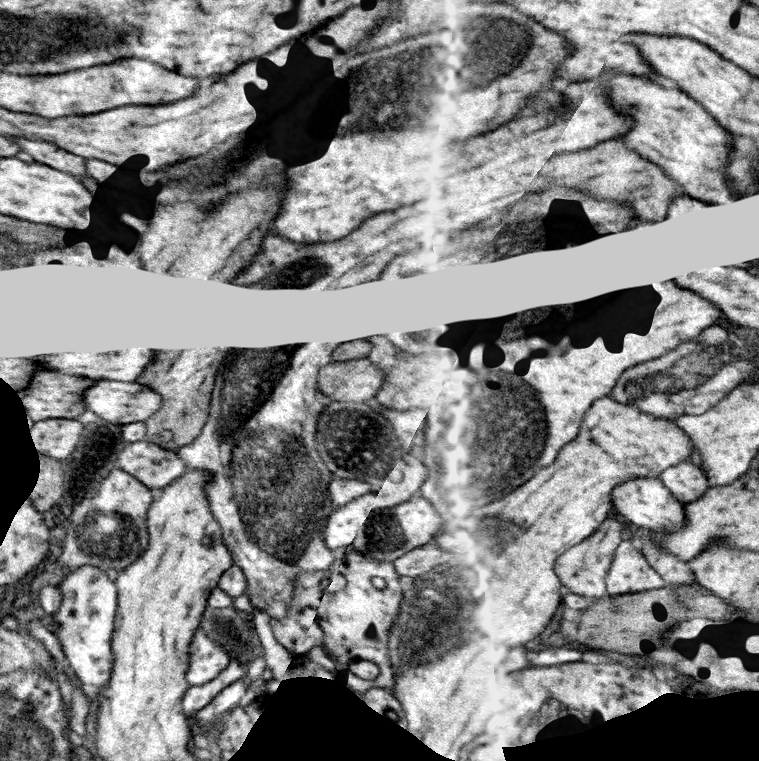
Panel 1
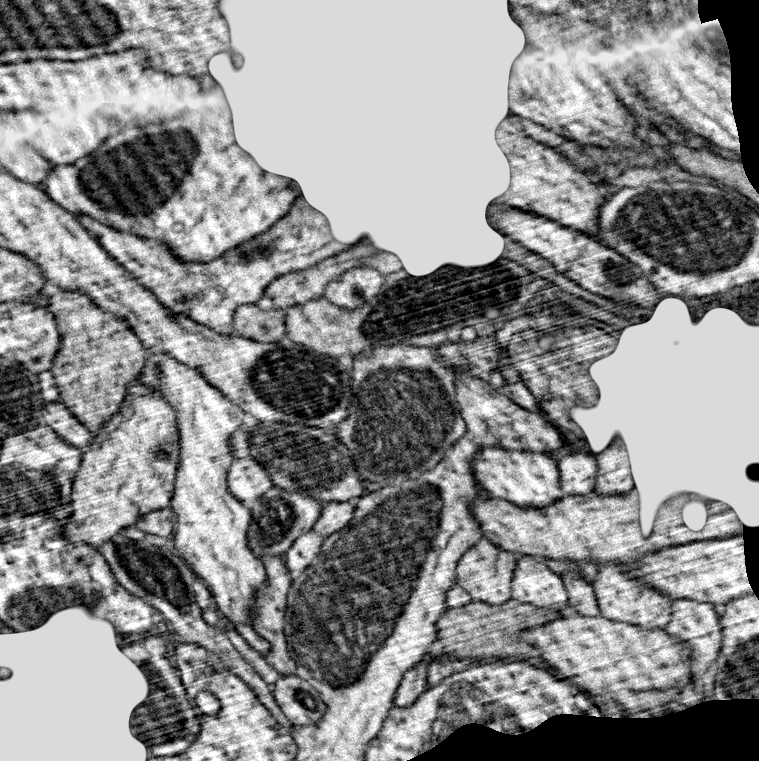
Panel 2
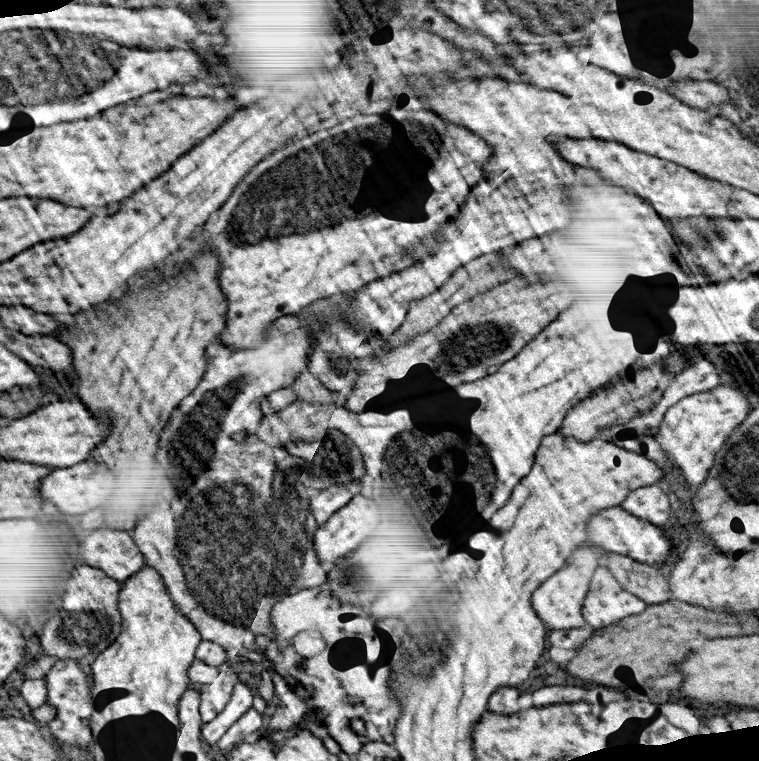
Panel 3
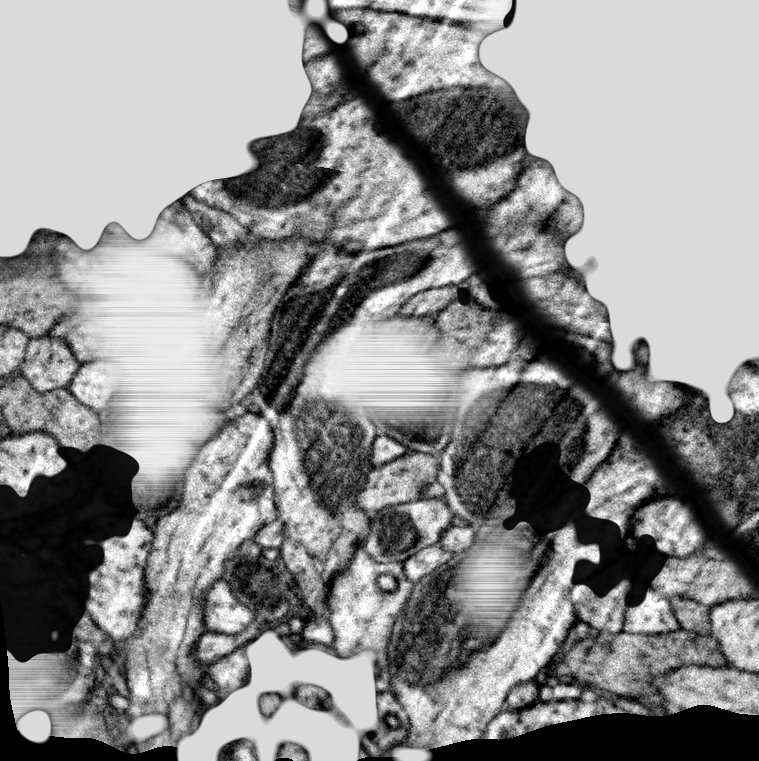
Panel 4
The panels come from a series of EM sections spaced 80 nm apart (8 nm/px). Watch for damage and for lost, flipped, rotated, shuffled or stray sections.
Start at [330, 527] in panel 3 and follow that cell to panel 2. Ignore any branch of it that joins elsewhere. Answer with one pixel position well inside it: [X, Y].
[246, 479]

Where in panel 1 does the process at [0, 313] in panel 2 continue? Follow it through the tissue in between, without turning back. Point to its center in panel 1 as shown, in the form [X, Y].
[123, 403]

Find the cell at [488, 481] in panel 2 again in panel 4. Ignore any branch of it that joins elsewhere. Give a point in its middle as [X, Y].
[668, 525]

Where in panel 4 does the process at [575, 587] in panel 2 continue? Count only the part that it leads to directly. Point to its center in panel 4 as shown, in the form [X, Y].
[691, 616]

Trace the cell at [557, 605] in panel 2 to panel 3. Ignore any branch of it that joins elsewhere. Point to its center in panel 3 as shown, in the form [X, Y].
[607, 601]

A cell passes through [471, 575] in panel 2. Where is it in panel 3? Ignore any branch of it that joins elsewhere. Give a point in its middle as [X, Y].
[557, 600]

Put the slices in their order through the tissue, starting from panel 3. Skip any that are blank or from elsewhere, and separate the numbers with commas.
3, 1, 4, 2

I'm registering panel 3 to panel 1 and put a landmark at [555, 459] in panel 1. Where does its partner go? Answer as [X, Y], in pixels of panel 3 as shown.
[510, 496]

